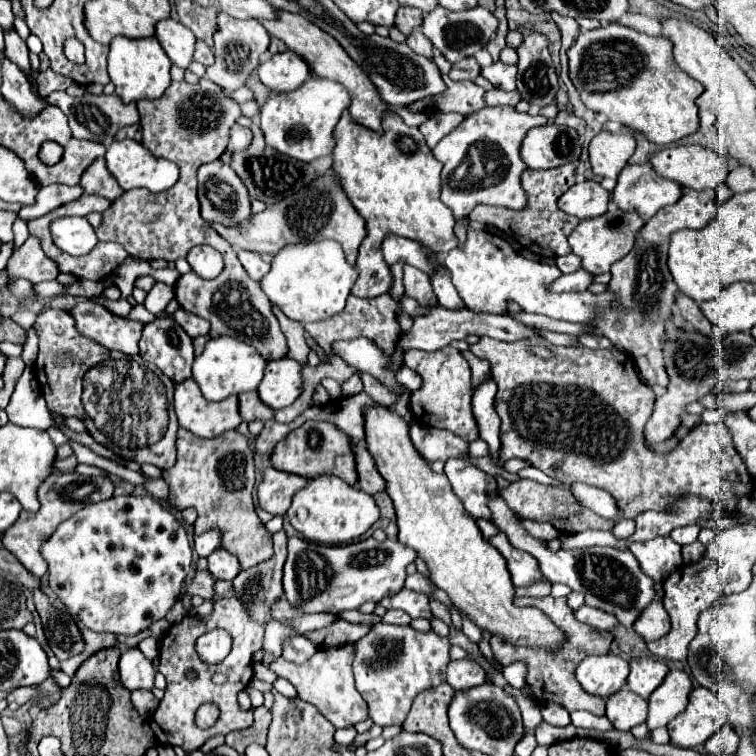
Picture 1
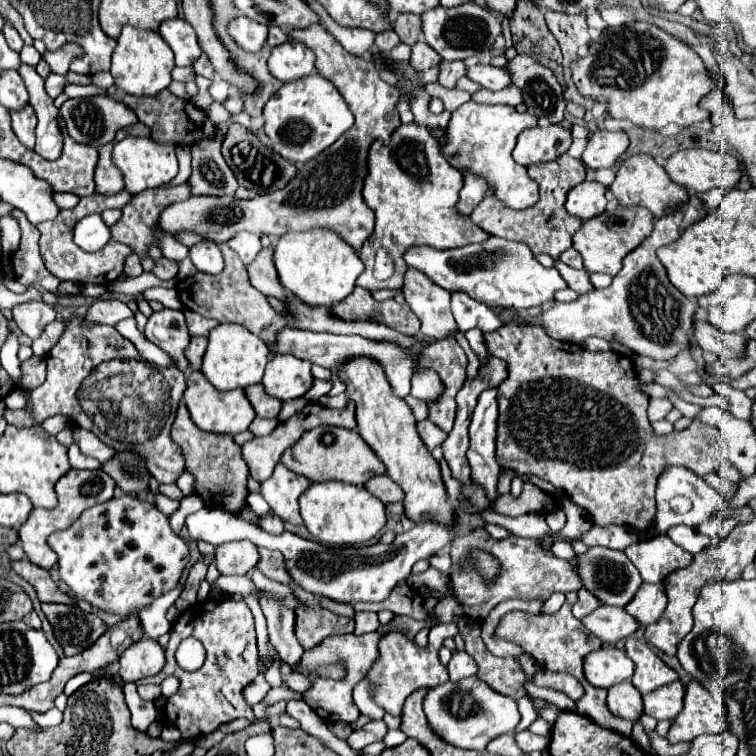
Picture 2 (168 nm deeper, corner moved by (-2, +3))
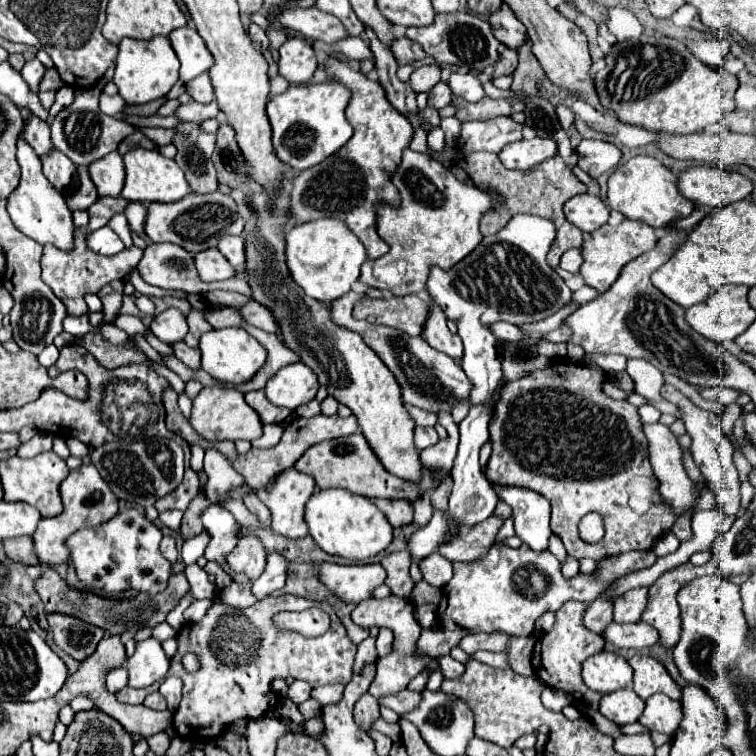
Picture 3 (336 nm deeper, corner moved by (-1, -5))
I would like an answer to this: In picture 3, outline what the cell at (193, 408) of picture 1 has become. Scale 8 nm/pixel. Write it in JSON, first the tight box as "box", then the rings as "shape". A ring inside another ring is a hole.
{"box":[190,386,262,442],"shape":[[[222,386],[202,388],[200,394],[194,398],[190,424],[206,440],[232,440],[234,442],[234,440],[254,440],[262,436],[260,416],[246,404],[244,394],[234,388],[222,388]]]}

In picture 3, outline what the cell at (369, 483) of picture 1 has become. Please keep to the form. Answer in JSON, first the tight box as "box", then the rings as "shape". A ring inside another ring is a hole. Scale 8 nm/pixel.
{"box":[374,498,412,526],"shape":[[[376,498],[374,504],[386,514],[392,526],[404,526],[412,522],[412,504],[410,500],[392,500],[392,498]]]}

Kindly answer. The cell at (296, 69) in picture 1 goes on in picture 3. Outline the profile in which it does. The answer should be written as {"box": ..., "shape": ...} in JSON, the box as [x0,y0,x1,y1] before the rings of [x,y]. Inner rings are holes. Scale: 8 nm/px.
{"box":[278,38,318,84],"shape":[[[288,38],[280,48],[278,72],[288,84],[306,84],[318,68],[312,46],[300,38]]]}

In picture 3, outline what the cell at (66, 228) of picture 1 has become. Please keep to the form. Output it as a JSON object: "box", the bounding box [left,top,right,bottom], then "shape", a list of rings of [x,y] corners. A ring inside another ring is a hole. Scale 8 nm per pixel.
{"box":[86,226,124,256],"shape":[[[102,226],[102,228],[94,230],[94,232],[90,232],[90,236],[86,238],[86,244],[88,244],[88,248],[92,252],[106,254],[106,256],[118,254],[120,250],[124,250],[122,240],[108,226]]]}

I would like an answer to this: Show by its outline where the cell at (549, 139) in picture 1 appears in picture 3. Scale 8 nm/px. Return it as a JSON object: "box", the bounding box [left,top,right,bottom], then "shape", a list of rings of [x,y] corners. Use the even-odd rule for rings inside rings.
{"box":[498,138,558,170],"shape":[[[534,138],[512,142],[498,156],[500,162],[510,170],[528,170],[548,158],[554,158],[556,154],[558,144],[554,138]]]}

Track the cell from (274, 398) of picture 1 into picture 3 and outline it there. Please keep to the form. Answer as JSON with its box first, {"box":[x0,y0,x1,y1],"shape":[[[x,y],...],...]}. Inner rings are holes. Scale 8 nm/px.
{"box":[264,362,318,408],"shape":[[[302,362],[280,368],[264,388],[268,400],[274,406],[282,408],[298,408],[310,402],[318,392],[316,374]]]}

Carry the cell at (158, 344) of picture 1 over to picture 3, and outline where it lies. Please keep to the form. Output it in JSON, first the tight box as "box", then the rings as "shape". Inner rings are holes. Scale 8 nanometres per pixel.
{"box":[150,308,188,346],"shape":[[[168,308],[168,310],[160,312],[160,314],[152,320],[150,330],[154,332],[154,336],[156,336],[158,340],[162,340],[164,344],[172,346],[174,342],[184,340],[186,332],[188,332],[188,324],[186,324],[184,314],[180,314],[176,308]]]}

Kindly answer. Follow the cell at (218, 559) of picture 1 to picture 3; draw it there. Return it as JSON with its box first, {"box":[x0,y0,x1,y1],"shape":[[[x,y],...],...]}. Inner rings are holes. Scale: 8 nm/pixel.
{"box":[226,536,266,580],"shape":[[[242,536],[238,546],[226,556],[226,566],[232,572],[242,572],[250,580],[256,580],[266,566],[266,552],[258,538]]]}

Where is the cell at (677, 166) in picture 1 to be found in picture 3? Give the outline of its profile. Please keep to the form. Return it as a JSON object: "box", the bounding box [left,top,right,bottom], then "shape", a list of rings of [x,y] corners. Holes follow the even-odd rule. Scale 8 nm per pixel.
{"box":[678,166,752,208],"shape":[[[692,166],[678,174],[678,190],[682,190],[682,196],[692,200],[694,204],[718,208],[718,206],[744,200],[752,192],[752,182],[738,172],[720,170],[716,166]]]}

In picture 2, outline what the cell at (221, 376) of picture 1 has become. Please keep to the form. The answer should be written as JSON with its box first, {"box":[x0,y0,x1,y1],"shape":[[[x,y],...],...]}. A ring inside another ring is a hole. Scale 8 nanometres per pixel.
{"box":[203,324,269,390],"shape":[[[219,324],[209,332],[209,344],[203,356],[203,374],[215,388],[233,390],[233,388],[247,388],[251,384],[259,384],[267,362],[269,362],[267,344],[247,328],[239,324]]]}

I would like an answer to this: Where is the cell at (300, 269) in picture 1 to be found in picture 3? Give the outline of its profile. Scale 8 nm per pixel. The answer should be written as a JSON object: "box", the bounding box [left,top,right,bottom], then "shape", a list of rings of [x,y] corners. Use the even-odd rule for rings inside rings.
{"box":[286,220,364,302],"shape":[[[314,220],[298,224],[286,232],[286,264],[290,276],[306,296],[318,302],[334,302],[340,296],[348,294],[350,286],[360,276],[360,266],[364,260],[364,246],[340,220]]]}

